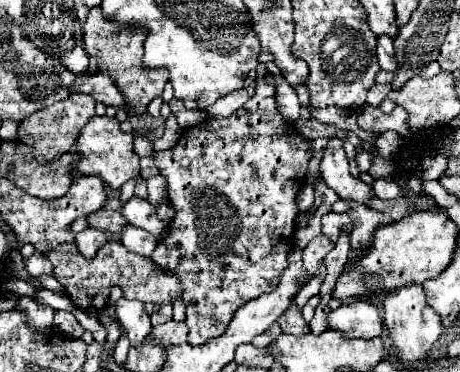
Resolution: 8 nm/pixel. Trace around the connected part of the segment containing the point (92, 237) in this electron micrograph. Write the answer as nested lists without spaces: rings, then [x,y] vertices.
[[[86,228],[76,236],[76,248],[84,258],[94,258],[98,254],[98,250],[104,246],[106,242],[106,234],[94,228]]]

